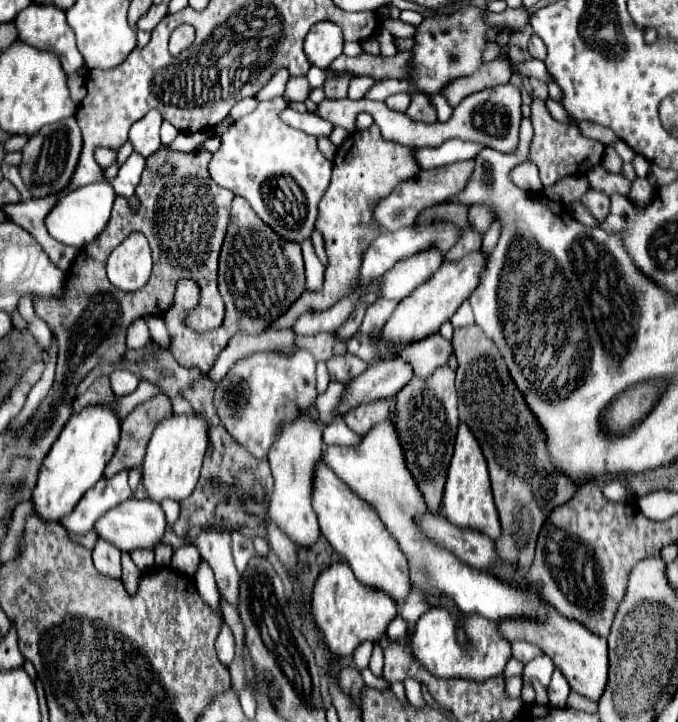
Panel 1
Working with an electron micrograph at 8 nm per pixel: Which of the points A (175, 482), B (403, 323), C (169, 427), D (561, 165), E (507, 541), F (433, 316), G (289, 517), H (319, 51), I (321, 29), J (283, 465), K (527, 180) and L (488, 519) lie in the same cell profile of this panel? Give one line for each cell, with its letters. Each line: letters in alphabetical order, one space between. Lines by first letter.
A C
B F
D
E
G J
H I
K
L

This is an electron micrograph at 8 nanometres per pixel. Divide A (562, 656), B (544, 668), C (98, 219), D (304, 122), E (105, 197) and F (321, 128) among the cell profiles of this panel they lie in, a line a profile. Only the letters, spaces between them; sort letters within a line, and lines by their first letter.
A
B
C E
D F

